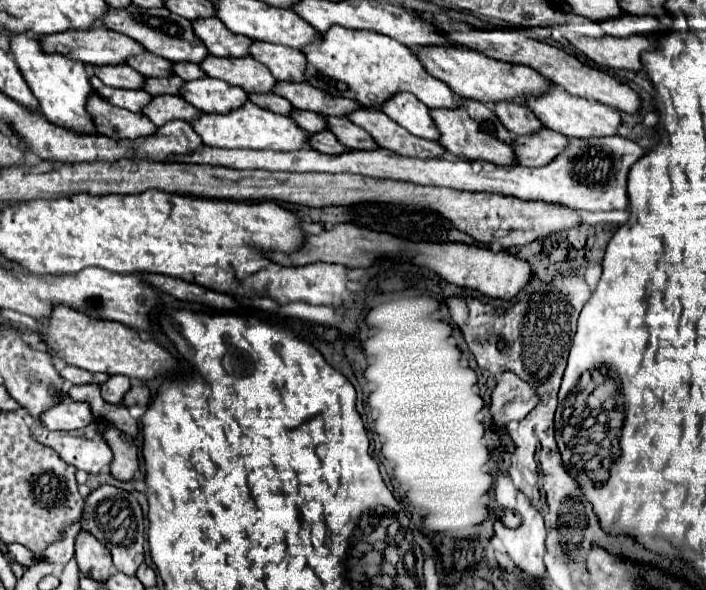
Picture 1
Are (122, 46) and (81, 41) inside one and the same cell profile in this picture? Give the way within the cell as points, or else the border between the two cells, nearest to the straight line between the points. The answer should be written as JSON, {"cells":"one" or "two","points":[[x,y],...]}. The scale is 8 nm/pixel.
{"cells":"one","points":[[108,43]]}

